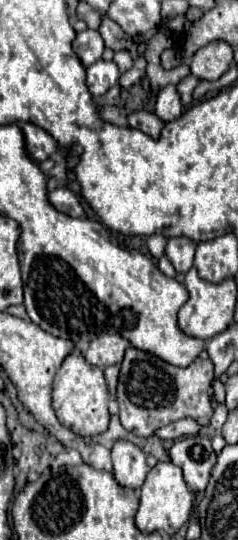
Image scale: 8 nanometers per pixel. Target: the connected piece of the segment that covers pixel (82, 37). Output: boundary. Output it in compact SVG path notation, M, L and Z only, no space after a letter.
M87 28L87 30L79 32L77 38L73 40L73 50L85 68L89 68L93 62L97 62L101 58L103 48L105 48L105 44L97 30Z

